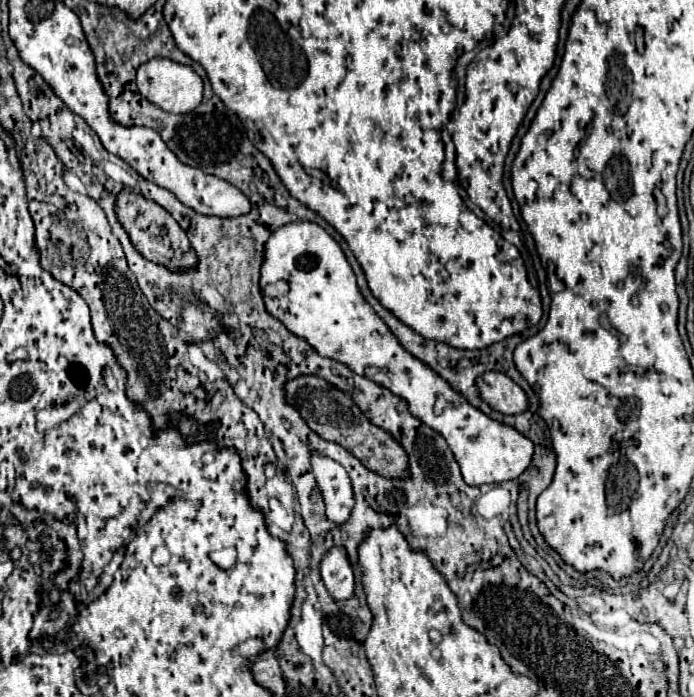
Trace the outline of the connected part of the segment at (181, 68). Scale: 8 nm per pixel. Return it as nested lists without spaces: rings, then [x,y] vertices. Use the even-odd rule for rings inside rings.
[[[153,58],[139,66],[137,70],[137,88],[143,98],[157,104],[159,108],[173,112],[173,114],[185,114],[191,112],[201,104],[203,98],[203,80],[201,76],[185,64],[173,62],[169,58]]]

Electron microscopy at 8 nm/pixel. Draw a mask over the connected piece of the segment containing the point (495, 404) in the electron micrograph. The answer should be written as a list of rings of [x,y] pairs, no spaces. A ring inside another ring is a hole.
[[[485,372],[477,380],[483,400],[501,414],[521,414],[527,410],[527,394],[503,372]]]

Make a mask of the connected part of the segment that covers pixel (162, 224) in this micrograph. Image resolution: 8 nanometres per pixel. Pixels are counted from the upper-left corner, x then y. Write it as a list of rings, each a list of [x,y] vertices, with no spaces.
[[[123,190],[117,196],[117,216],[127,230],[133,246],[147,258],[157,264],[165,264],[169,270],[181,270],[191,268],[197,262],[197,254],[185,234],[185,230],[163,210],[161,206],[155,206],[155,202],[143,198],[141,194],[135,194],[131,190]]]

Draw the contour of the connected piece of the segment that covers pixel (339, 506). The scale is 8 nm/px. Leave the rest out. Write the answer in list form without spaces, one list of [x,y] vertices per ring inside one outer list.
[[[319,452],[311,454],[313,474],[323,492],[323,500],[327,506],[327,518],[331,518],[331,522],[341,526],[351,516],[355,505],[352,484],[343,466],[335,464],[325,470],[325,460],[329,460],[329,458],[321,456]]]

